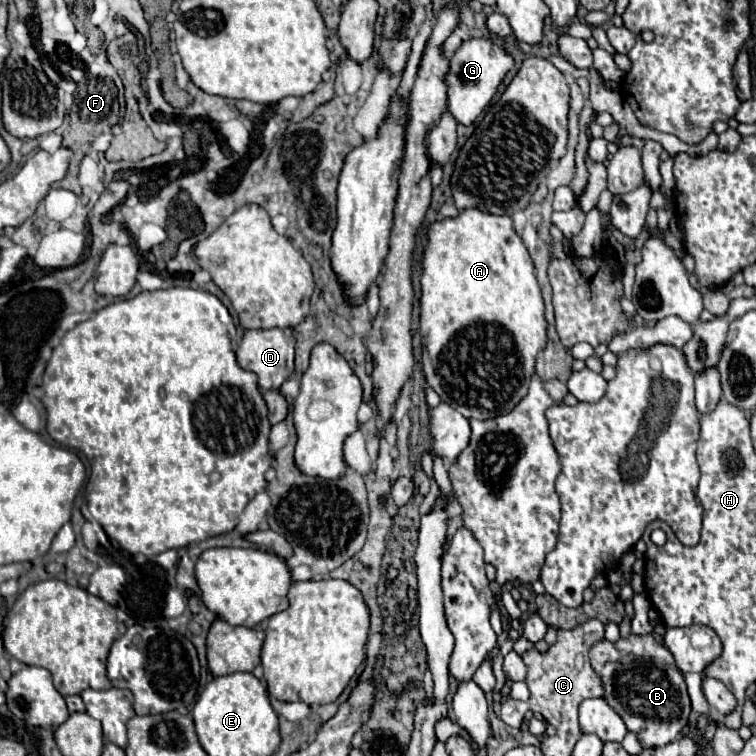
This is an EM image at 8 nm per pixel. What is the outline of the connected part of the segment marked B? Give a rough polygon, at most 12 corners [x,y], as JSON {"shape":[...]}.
{"shape":[[653,634],[589,650],[603,700],[643,748],[677,740],[691,700]]}

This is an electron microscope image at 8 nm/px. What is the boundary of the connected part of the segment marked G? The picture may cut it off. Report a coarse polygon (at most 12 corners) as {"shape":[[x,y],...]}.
{"shape":[[469,38],[449,58],[447,112],[469,126],[513,56]]}

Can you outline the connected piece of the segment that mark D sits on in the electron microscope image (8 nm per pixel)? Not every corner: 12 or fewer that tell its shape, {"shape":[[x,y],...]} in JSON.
{"shape":[[281,328],[247,330],[237,362],[279,390],[293,374]]}

